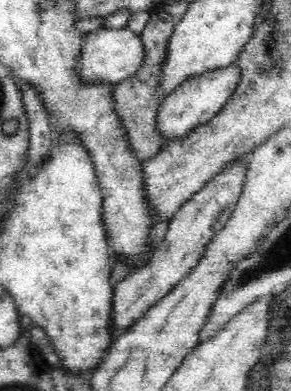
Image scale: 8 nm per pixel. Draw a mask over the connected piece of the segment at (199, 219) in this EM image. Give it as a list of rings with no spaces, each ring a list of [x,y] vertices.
[[[249,155],[222,168],[204,188],[194,194],[186,204],[178,209],[169,222],[168,231],[161,244],[156,246],[151,257],[136,271],[131,272],[113,288],[111,338],[130,328],[138,318],[142,318],[152,306],[170,294],[183,278],[186,278],[204,256],[210,241],[232,216],[242,191],[249,168]]]

